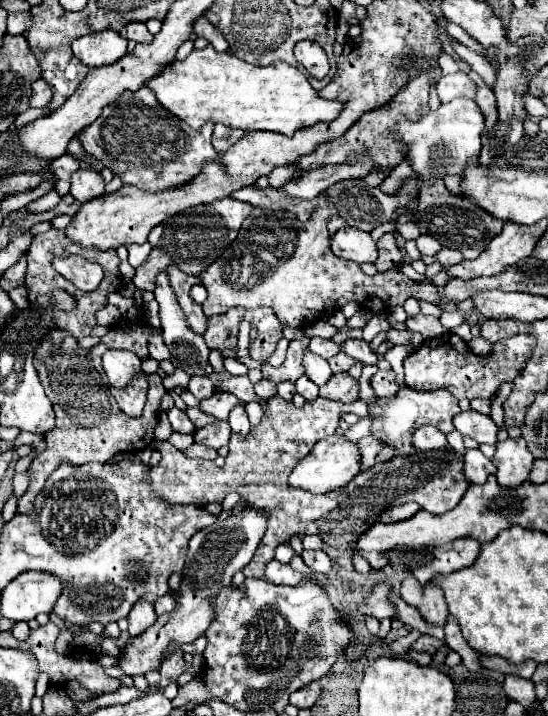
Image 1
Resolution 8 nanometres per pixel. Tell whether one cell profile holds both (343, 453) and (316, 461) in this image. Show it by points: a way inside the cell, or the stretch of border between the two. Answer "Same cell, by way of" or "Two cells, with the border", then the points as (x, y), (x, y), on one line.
Same cell, by way of (330, 460)

